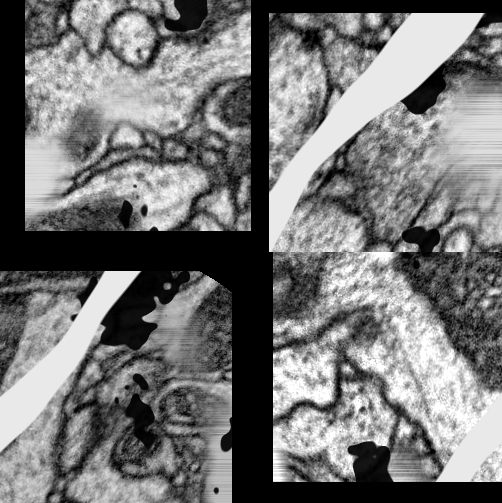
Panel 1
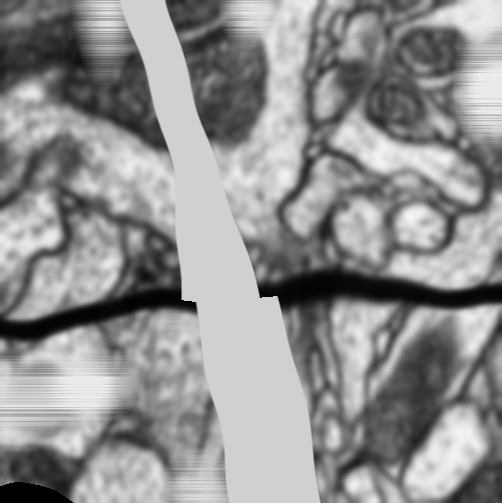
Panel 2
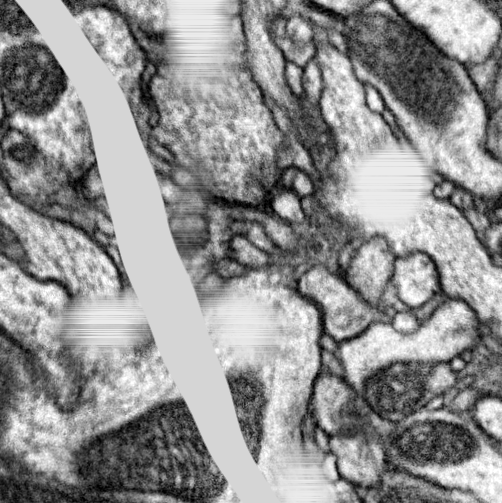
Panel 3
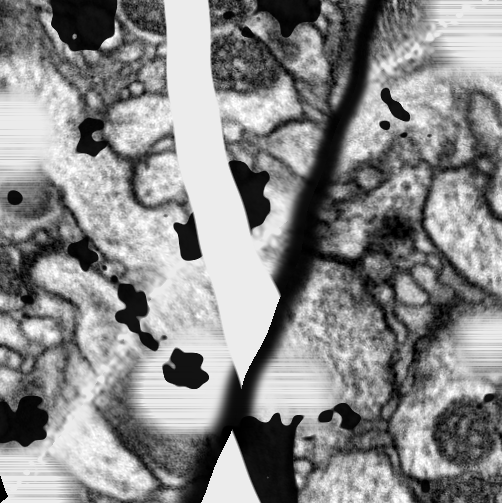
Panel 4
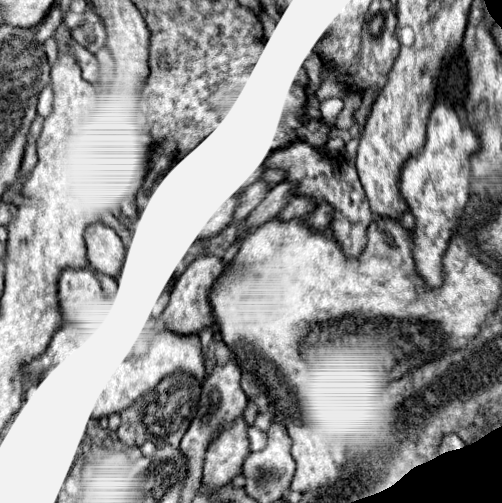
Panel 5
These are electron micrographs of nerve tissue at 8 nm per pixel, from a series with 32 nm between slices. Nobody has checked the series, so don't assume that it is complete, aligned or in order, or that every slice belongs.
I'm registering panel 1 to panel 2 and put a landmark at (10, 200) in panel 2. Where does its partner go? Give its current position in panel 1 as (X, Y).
(298, 345)

